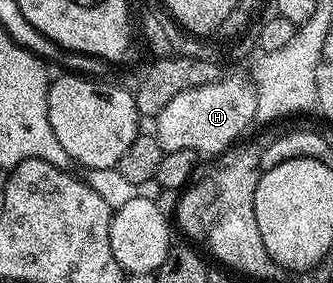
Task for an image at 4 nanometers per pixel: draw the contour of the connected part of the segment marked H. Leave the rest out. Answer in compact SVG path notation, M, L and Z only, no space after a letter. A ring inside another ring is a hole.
M234 76L226 82L220 84L220 88L216 86L208 86L208 88L200 88L194 92L186 92L182 96L178 96L166 112L159 114L162 120L159 124L152 126L152 136L163 153L168 151L192 151L199 155L212 154L218 156L228 150L246 131L244 122L248 120L250 112L254 106L254 98L252 98L252 90L250 86L244 82L244 78Z

